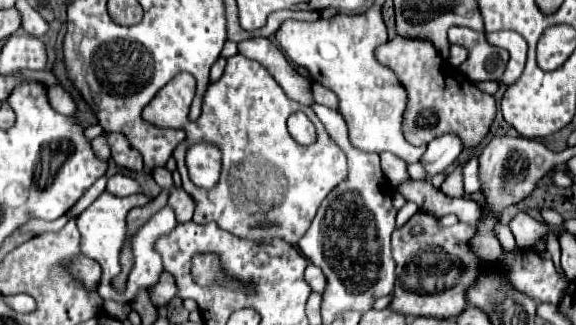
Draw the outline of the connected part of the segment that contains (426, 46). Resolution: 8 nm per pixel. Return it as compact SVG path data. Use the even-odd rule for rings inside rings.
M395 37L381 45L375 55L383 65L391 67L397 73L399 81L409 93L403 133L411 145L427 145L429 141L445 133L461 135L465 147L477 147L483 141L495 117L493 95L479 91L473 81L467 81L467 77L463 77L459 69L451 67L439 55L431 41Z

